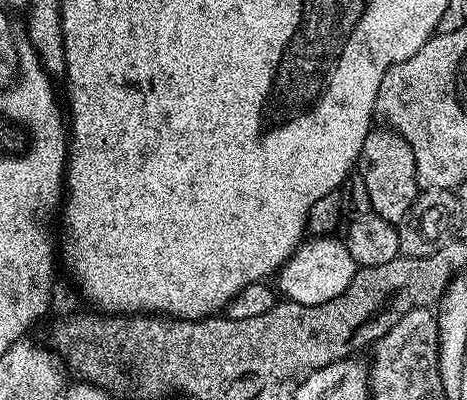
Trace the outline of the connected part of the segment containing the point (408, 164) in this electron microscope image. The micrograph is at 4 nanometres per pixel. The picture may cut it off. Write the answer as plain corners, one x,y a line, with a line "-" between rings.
389,127
378,128
371,128
364,139
356,171
360,179
364,179
364,187
368,190
371,213
397,226
406,218
420,192
416,179
416,159
412,155
412,147
408,147
400,134

